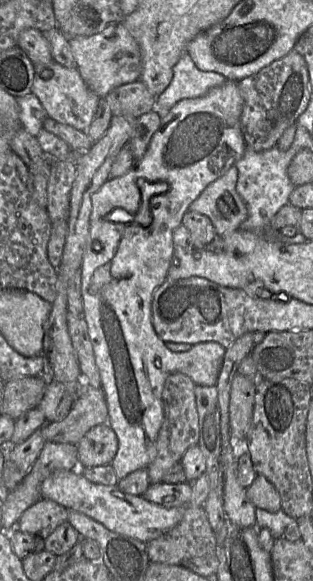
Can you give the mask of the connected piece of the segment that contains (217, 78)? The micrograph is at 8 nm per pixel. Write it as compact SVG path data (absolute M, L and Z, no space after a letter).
M184 53L173 67L173 78L169 86L156 98L154 111L163 118L179 101L201 97L226 80L219 73L199 70L191 57Z

